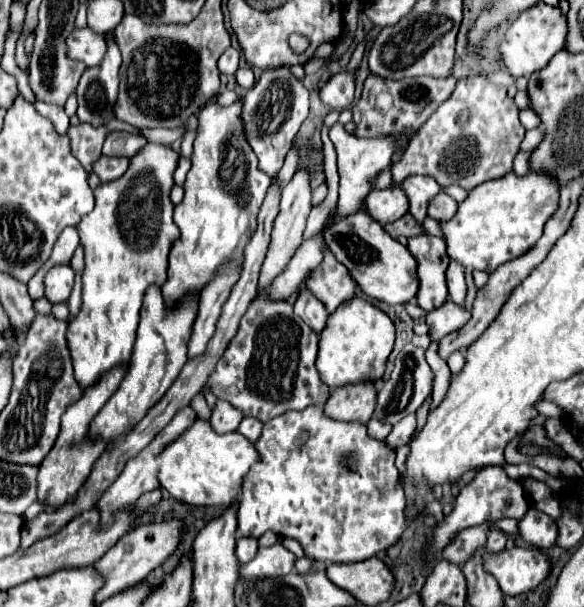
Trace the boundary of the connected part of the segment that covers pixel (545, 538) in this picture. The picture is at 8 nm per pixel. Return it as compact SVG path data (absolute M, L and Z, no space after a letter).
M531 507L527 511L527 515L519 521L519 535L529 545L547 551L547 549L555 547L555 541L559 537L559 529L549 515Z

